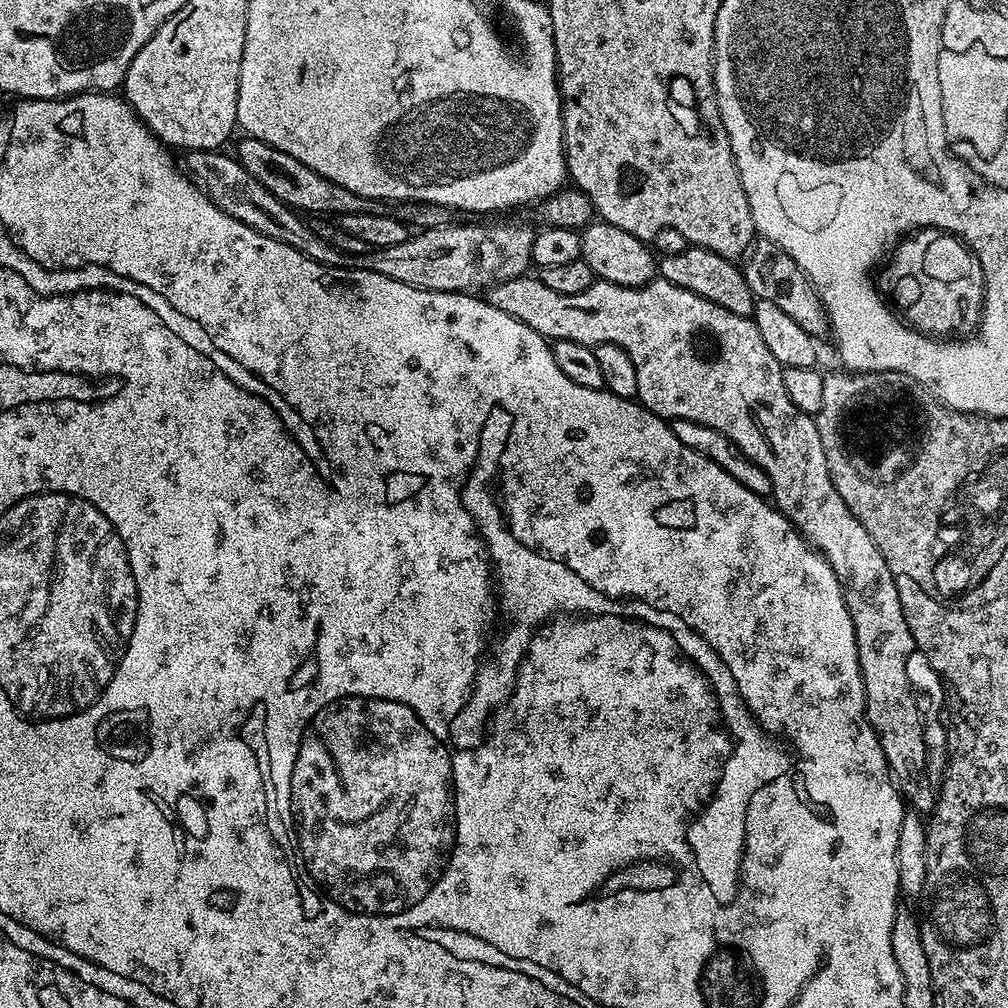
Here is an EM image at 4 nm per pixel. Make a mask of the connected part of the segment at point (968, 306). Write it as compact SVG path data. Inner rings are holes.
M934 228L919 229L897 243L883 268L883 291L890 300L892 295L891 303L916 331L933 338L964 338L975 333L984 312L984 271L963 240Z

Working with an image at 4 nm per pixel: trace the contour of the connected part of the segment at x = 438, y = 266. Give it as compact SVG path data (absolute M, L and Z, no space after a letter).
M189 149L185 156L182 164L193 183L201 185L211 201L224 213L328 268L370 270L431 292L471 293L483 291L500 281L525 275L531 265L535 231L516 222L454 222L438 228L423 229L397 246L367 249L362 254L342 252L325 237L323 239L314 233L299 213L285 206L280 199L274 198L233 155L226 155L226 152L218 150L202 152Z

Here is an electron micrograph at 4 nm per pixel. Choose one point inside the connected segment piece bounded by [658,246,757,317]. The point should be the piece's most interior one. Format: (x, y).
(722, 281)

